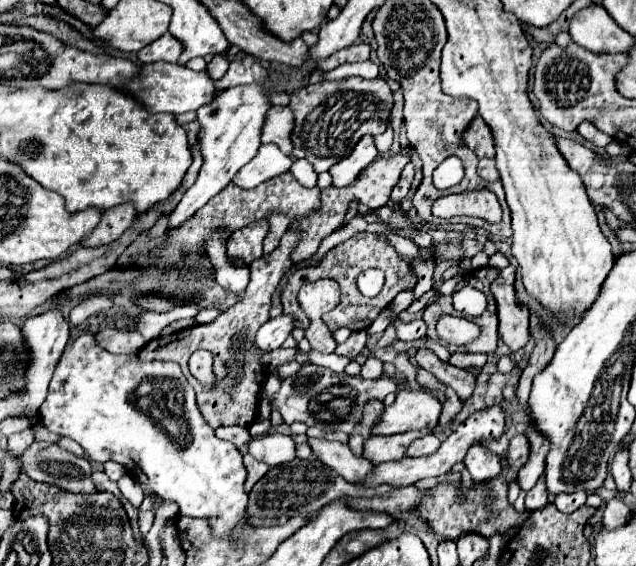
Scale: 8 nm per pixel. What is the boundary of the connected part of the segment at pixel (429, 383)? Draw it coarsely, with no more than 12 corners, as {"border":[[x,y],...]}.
{"border":[[419,368],[417,381],[429,390],[438,391],[439,381],[428,371]]}

